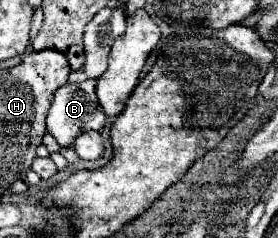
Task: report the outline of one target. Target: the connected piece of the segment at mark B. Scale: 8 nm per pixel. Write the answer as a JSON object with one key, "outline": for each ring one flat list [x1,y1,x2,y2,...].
{"outline":[[84,81,84,83,67,83,60,87,54,95,54,103,48,111,48,133,58,141,60,147,74,147,74,139,86,131,102,131,106,125,106,113,102,111,96,93,94,93,96,81]]}

